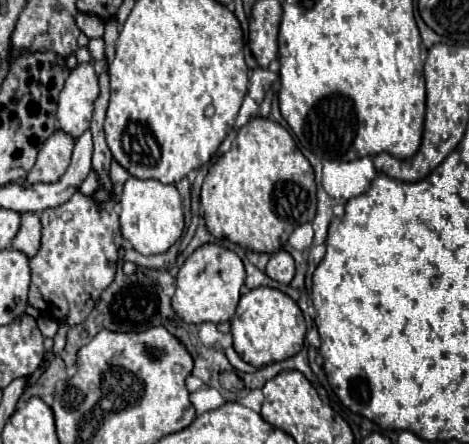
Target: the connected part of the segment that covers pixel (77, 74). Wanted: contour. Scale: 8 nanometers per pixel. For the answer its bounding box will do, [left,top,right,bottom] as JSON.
[57,62,99,138]

